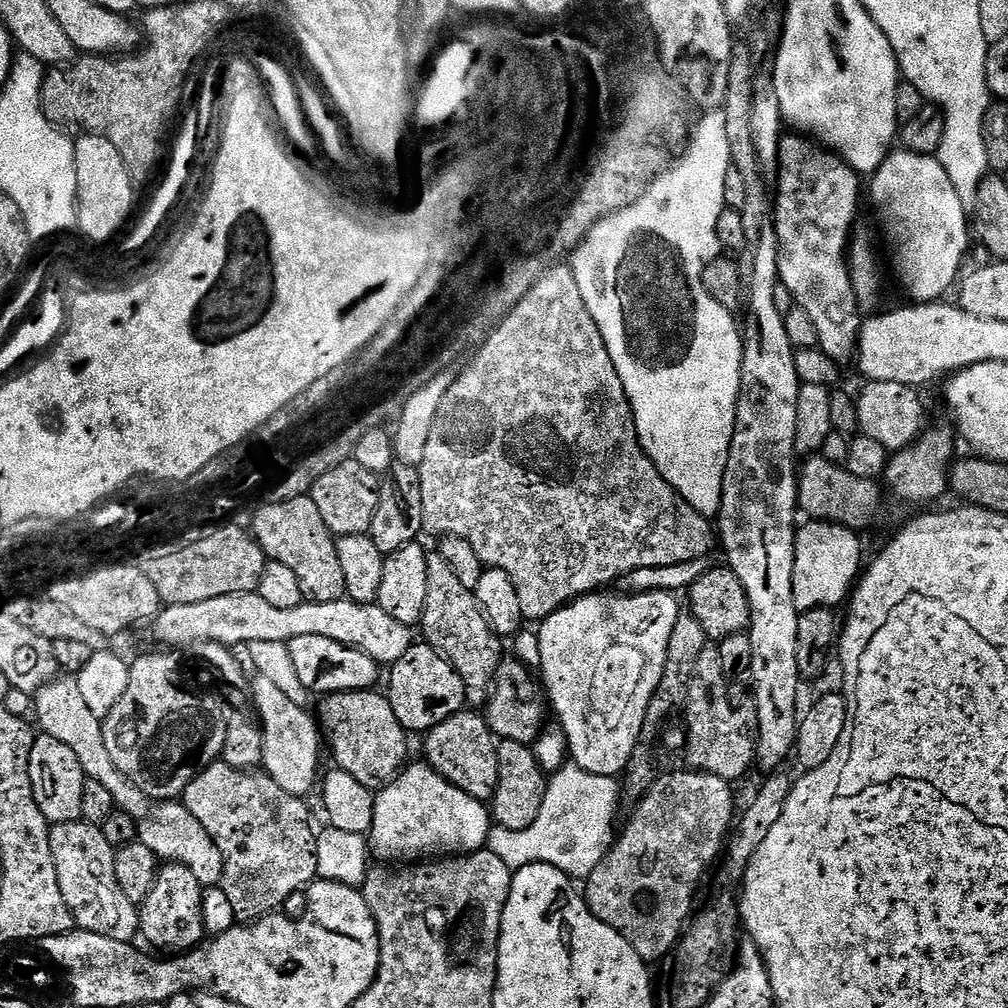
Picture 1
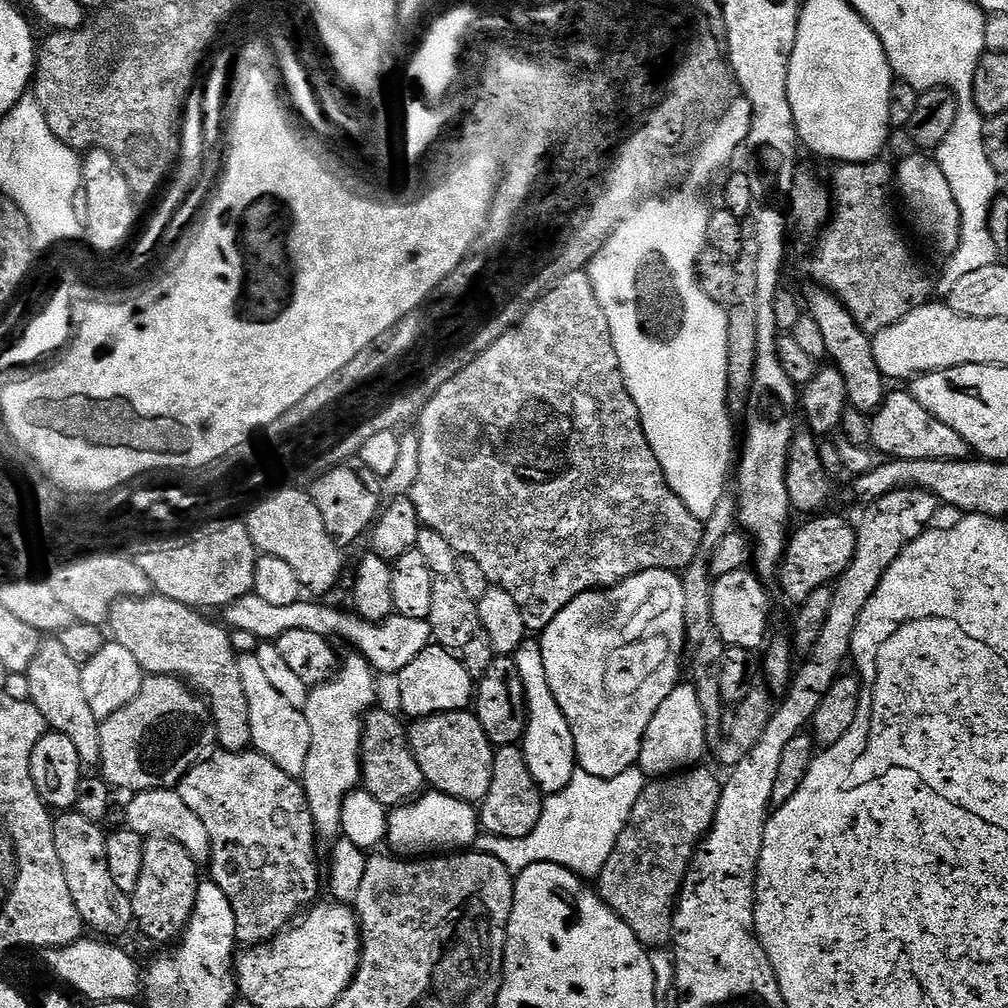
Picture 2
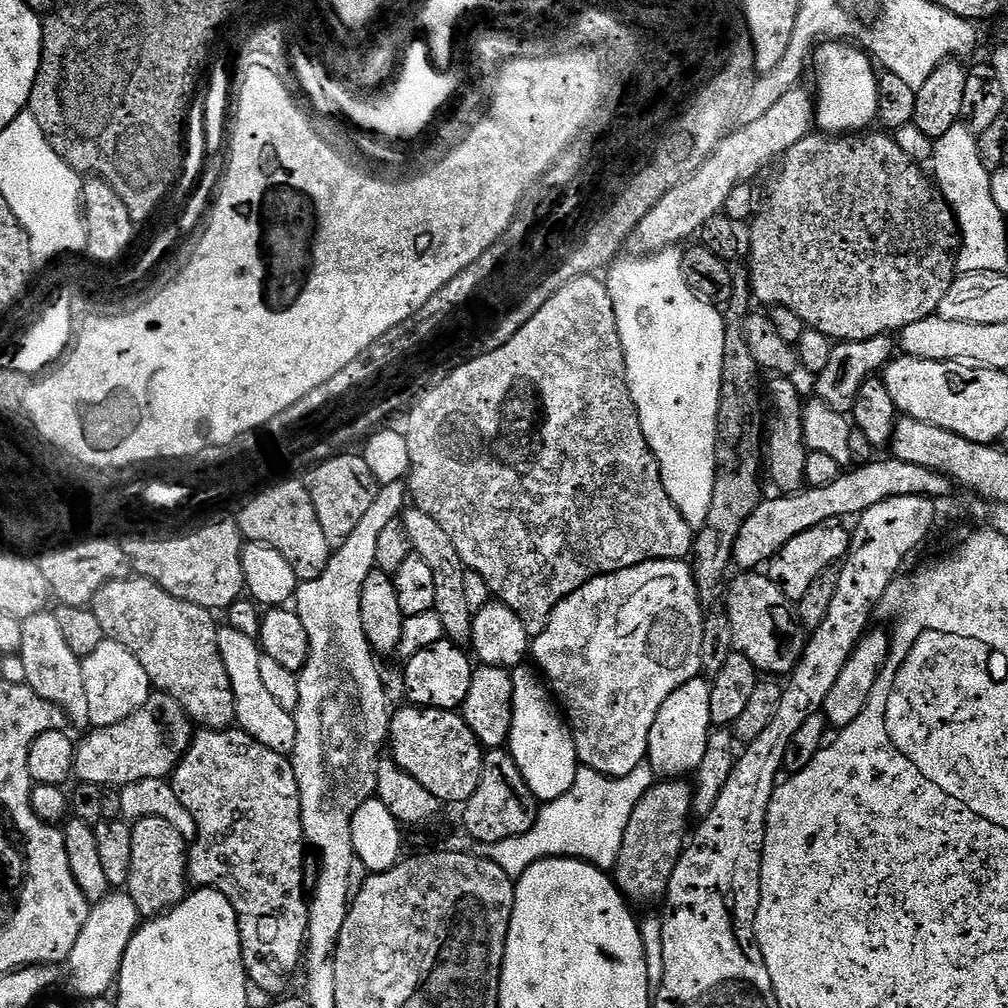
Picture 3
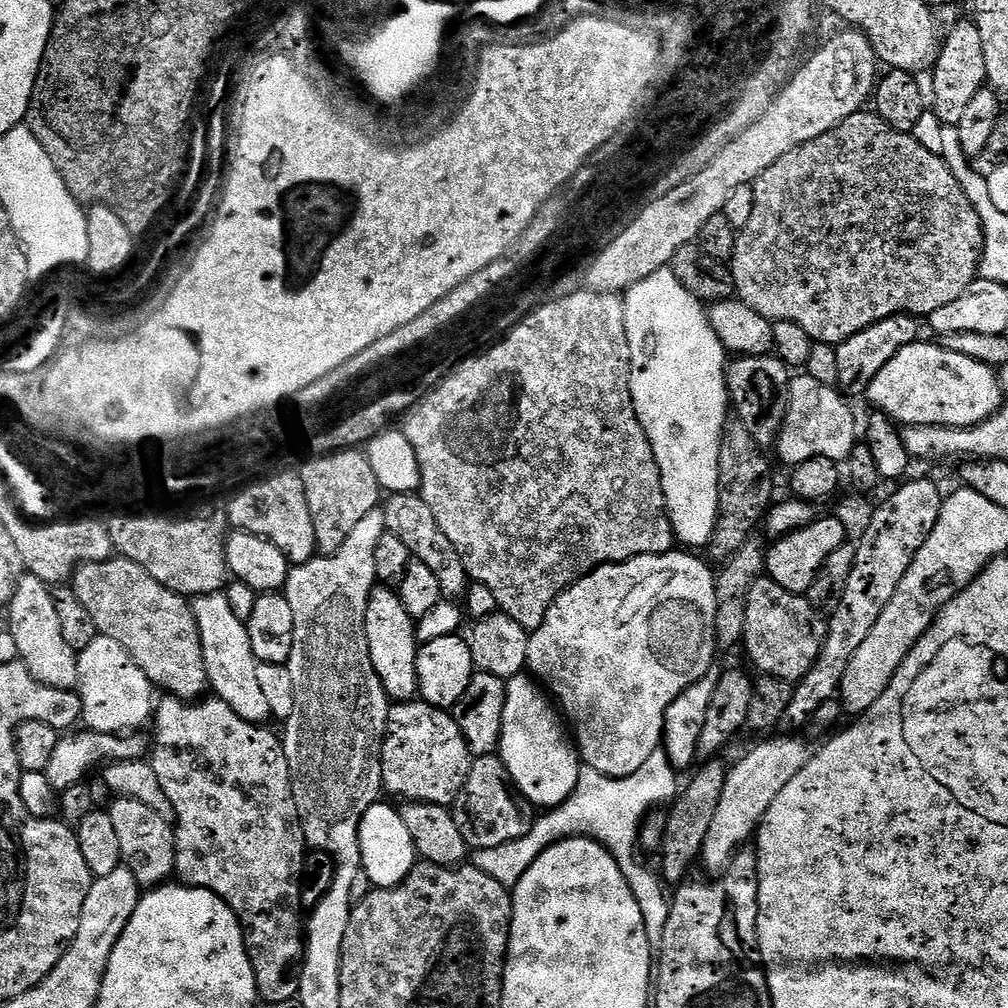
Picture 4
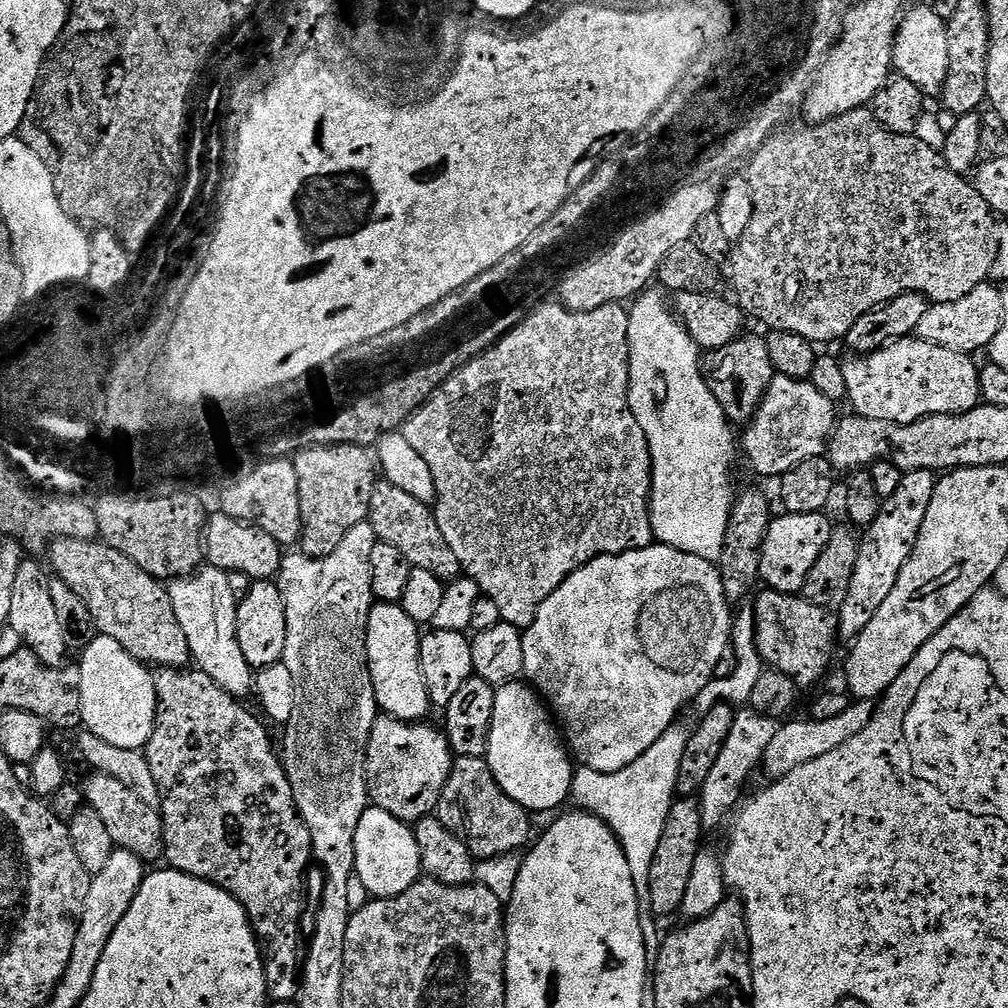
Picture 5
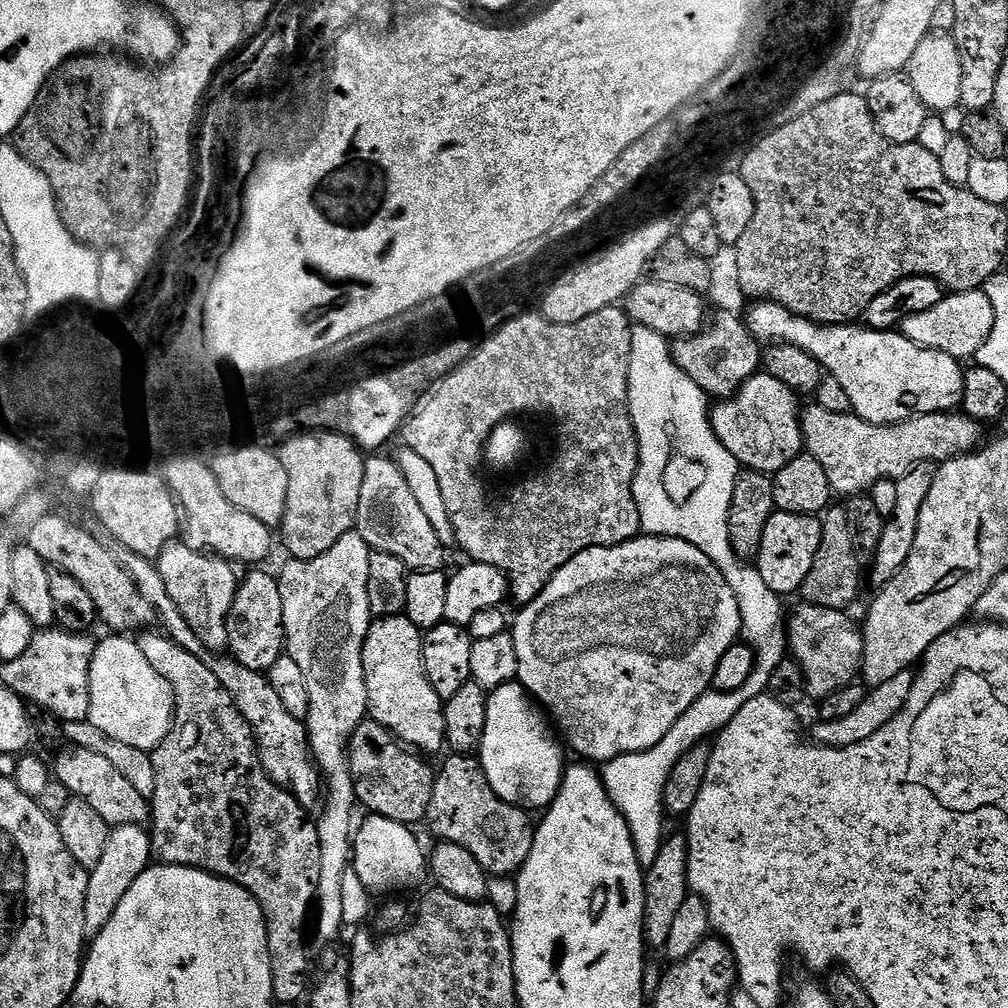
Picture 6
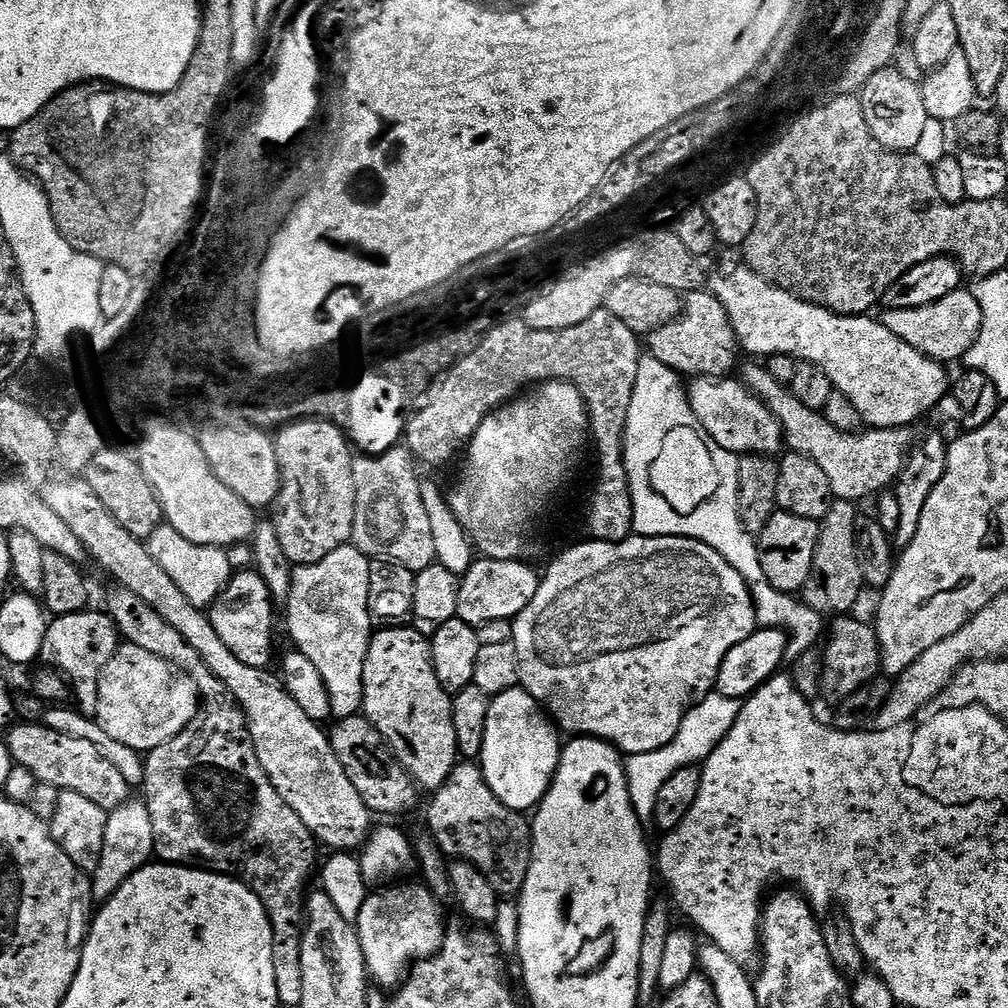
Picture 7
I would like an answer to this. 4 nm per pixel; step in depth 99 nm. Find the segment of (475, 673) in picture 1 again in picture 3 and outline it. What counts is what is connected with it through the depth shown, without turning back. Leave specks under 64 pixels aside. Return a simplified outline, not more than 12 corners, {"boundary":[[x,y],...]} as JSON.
{"boundary":[[405,507],[415,555],[434,570],[435,612],[447,639],[467,645],[466,606],[460,555],[434,518]]}

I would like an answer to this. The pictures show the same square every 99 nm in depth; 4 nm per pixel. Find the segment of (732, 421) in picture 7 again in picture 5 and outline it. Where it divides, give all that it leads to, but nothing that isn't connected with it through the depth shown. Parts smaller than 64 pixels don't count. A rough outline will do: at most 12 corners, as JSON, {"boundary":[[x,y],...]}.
{"boundary":[[775,373],[742,452],[778,478],[825,455],[838,411],[809,379]]}

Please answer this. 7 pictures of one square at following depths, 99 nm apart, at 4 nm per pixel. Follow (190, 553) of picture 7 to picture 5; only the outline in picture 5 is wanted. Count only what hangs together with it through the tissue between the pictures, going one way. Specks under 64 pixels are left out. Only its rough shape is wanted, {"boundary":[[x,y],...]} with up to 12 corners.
{"boundary":[[201,566],[167,585],[195,667],[231,696],[254,688],[238,592]]}

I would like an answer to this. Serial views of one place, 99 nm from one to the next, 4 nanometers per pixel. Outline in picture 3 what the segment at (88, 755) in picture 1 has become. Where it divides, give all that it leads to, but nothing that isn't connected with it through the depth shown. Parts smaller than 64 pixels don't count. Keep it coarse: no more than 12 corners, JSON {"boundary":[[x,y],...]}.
{"boundary":[[45,610],[22,621],[23,679],[87,729],[81,657]]}

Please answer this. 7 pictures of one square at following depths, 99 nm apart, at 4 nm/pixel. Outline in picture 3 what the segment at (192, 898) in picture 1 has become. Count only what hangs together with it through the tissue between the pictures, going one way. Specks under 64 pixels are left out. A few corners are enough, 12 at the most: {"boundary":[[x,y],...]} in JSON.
{"boundary":[[162,816],[131,825],[126,891],[144,918],[186,895],[186,840]]}

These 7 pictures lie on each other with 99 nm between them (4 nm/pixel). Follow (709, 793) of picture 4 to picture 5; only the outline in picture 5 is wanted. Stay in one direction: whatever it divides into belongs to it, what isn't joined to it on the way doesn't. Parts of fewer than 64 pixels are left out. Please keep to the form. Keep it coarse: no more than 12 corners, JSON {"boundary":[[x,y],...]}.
{"boundary":[[699,799],[674,800],[648,879],[652,912],[681,909],[706,829]]}

